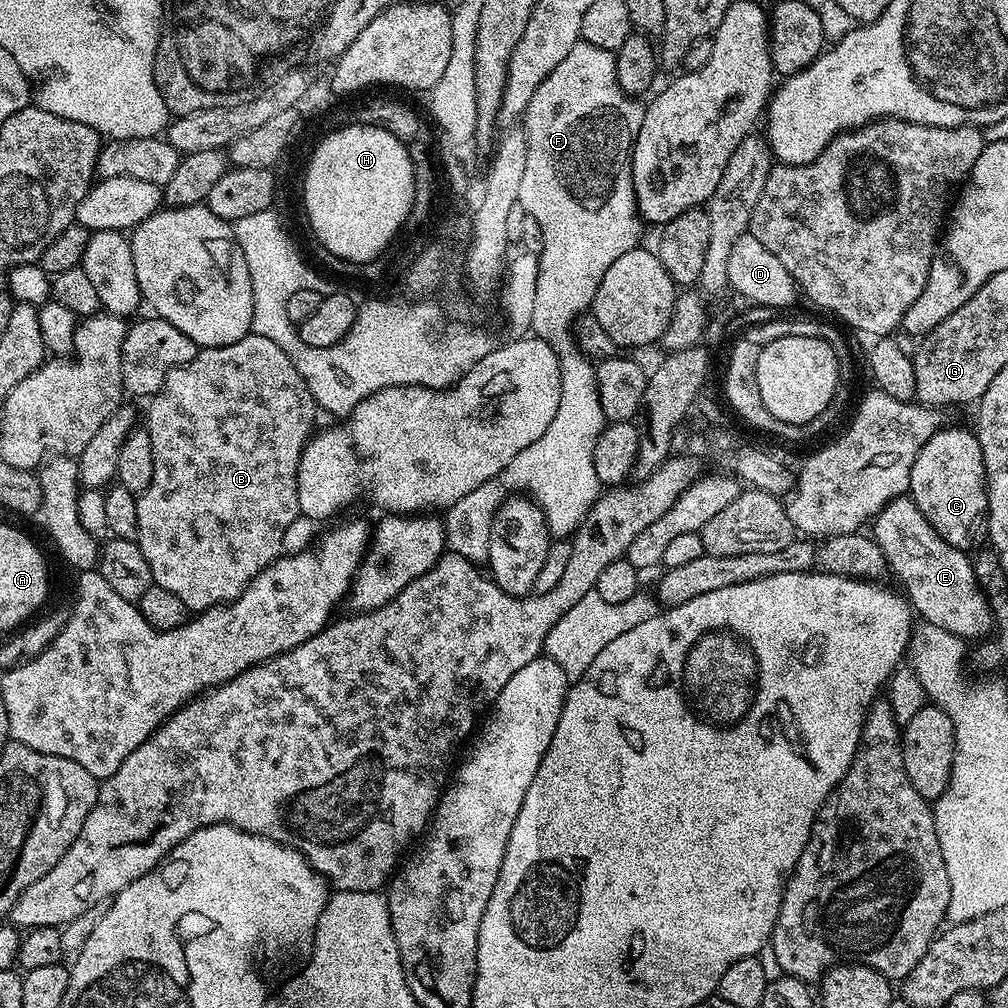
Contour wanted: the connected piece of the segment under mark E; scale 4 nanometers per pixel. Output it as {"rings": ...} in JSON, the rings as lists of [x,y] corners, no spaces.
{"rings":[[[902,495],[890,501],[871,521],[870,535],[882,550],[890,572],[900,579],[899,587],[921,621],[942,626],[965,642],[979,641],[993,631],[991,606],[976,581],[969,553],[943,540],[911,498]]]}

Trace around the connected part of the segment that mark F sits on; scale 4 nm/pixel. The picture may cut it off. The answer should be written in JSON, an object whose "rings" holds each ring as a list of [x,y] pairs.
{"rings":[[[576,44],[554,70],[534,90],[534,98],[526,106],[522,117],[522,129],[526,140],[526,170],[523,171],[519,202],[542,226],[542,250],[539,252],[538,286],[535,291],[534,314],[531,331],[544,340],[560,360],[562,394],[558,414],[546,428],[546,434],[538,442],[530,442],[522,454],[508,463],[503,472],[492,480],[482,482],[470,494],[458,498],[454,507],[447,509],[444,523],[444,543],[448,552],[465,556],[480,566],[487,561],[490,550],[492,518],[497,508],[509,495],[510,490],[519,490],[536,501],[544,511],[549,526],[572,524],[579,526],[588,509],[601,495],[602,485],[595,473],[594,448],[606,419],[599,400],[596,384],[596,369],[593,361],[581,352],[573,336],[573,323],[577,317],[592,307],[592,299],[610,266],[630,250],[641,247],[640,227],[642,221],[636,210],[636,195],[632,181],[632,147],[642,126],[645,105],[637,97],[628,96],[618,84],[615,55],[593,44]]]}

